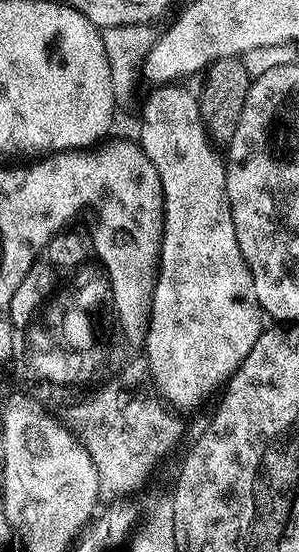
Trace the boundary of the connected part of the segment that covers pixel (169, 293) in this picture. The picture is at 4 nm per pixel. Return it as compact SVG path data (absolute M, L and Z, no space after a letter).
M168 84L152 89L143 106L143 123L139 126L137 141L149 156L153 168L157 168L163 189L163 243L151 297L145 361L163 401L176 411L184 412L201 405L215 389L216 393L226 383L245 356L249 356L249 348L257 344L265 322L233 228L225 188L227 163L224 155L215 151L217 146L203 123L198 97L181 87Z

